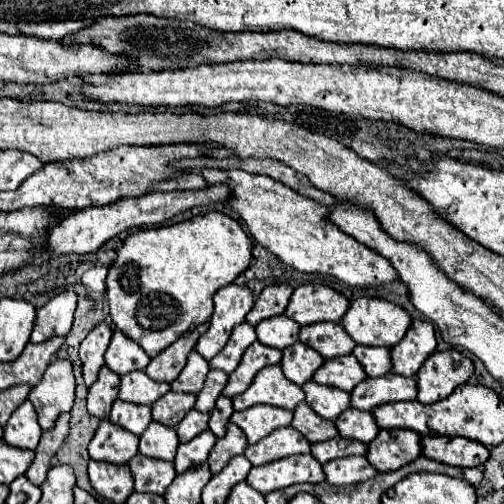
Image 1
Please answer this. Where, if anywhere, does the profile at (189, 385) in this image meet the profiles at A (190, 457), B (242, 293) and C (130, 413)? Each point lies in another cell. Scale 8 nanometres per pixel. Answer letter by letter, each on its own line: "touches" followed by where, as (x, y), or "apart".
A: apart
B: touches (201, 355)
C: apart

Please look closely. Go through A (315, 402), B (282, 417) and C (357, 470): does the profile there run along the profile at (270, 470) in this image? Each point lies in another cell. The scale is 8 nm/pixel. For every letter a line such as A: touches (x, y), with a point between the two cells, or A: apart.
A: apart
B: apart
C: touches (323, 472)

